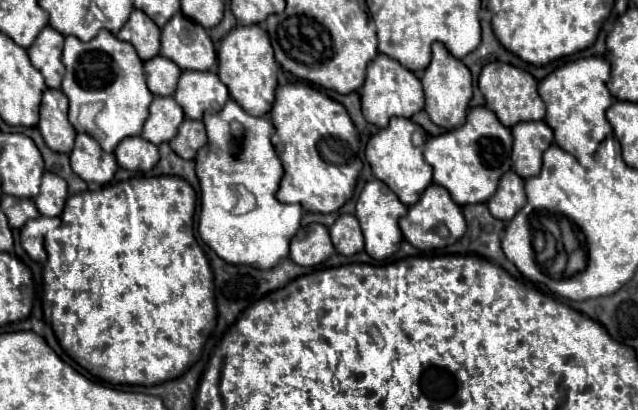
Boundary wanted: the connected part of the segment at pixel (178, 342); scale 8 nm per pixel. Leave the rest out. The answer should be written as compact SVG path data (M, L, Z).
M162 175L162 177L132 177L128 181L114 183L112 187L104 187L98 193L76 193L68 197L66 207L57 216L64 227L64 239L60 239L54 247L44 249L44 235L42 229L28 223L20 231L21 244L32 260L40 263L43 268L44 294L42 300L43 317L51 325L62 345L62 349L82 367L86 367L92 375L110 381L110 383L128 383L128 385L156 385L170 379L180 377L192 363L200 359L204 341L212 333L216 325L216 305L214 305L214 283L212 283L212 269L192 235L192 217L194 217L194 203L196 193L186 183L186 179L178 179L176 175Z

